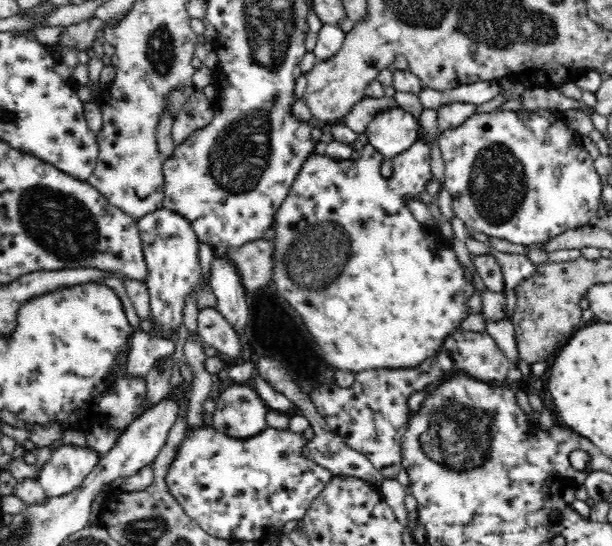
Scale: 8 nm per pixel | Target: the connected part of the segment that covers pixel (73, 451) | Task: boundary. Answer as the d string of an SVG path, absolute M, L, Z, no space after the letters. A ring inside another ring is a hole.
M61 445L52 451L36 479L48 496L70 493L96 467L99 456L90 446Z

